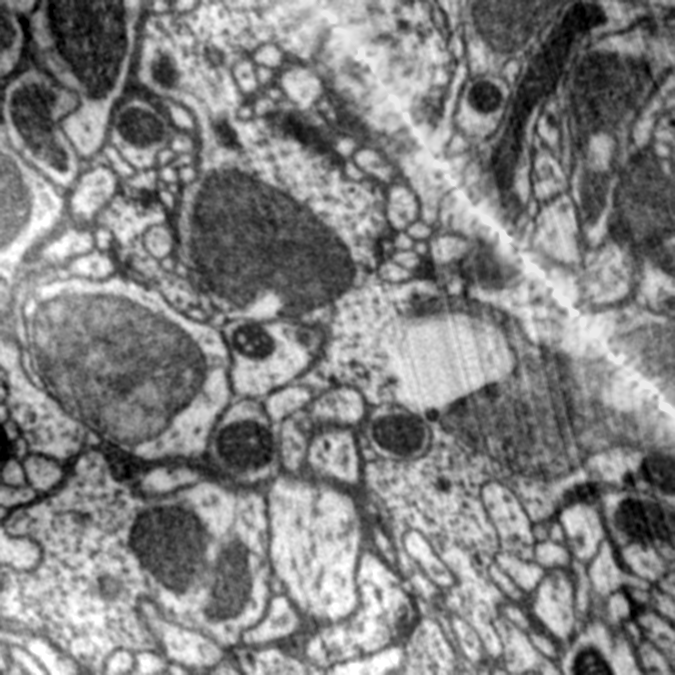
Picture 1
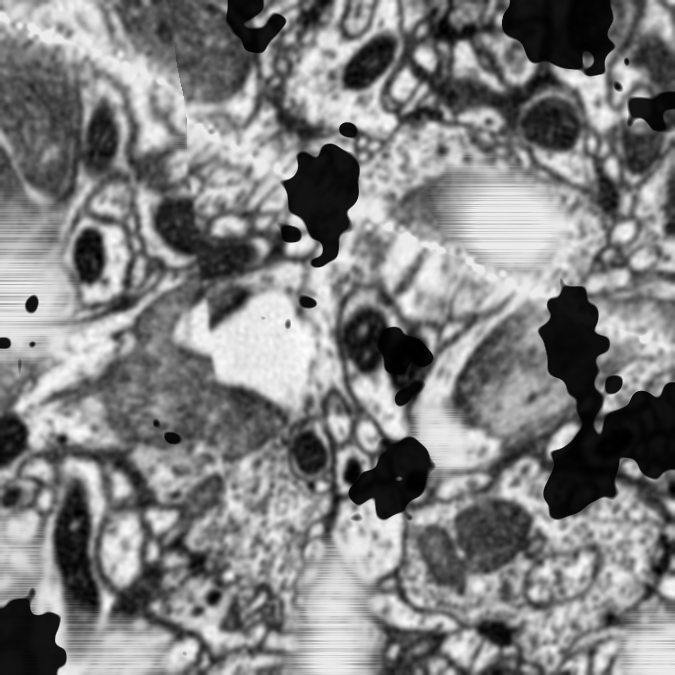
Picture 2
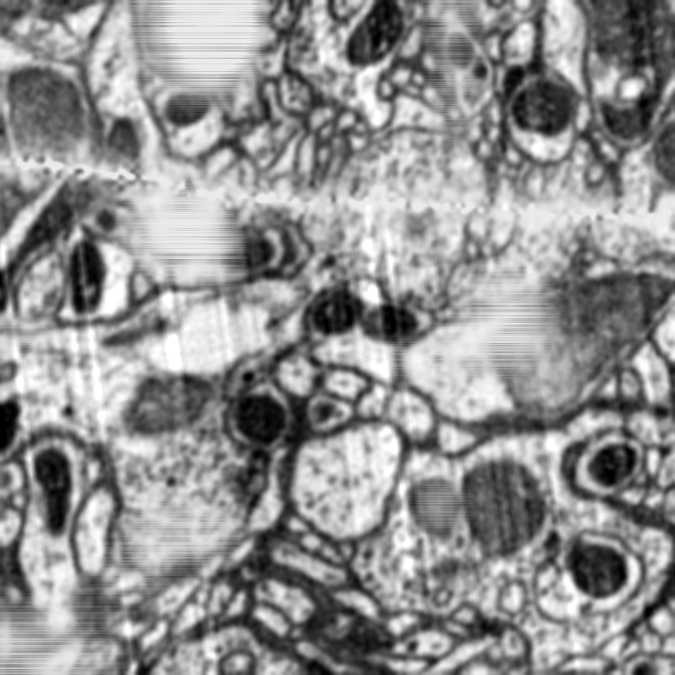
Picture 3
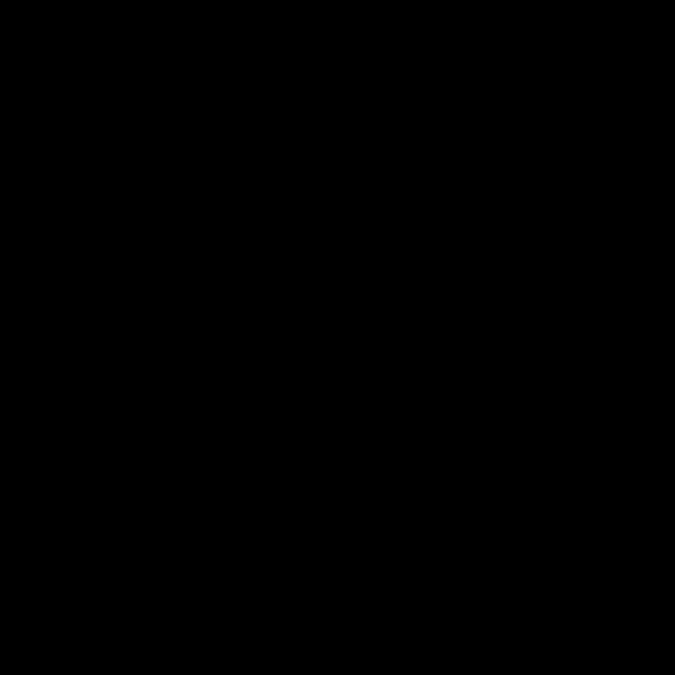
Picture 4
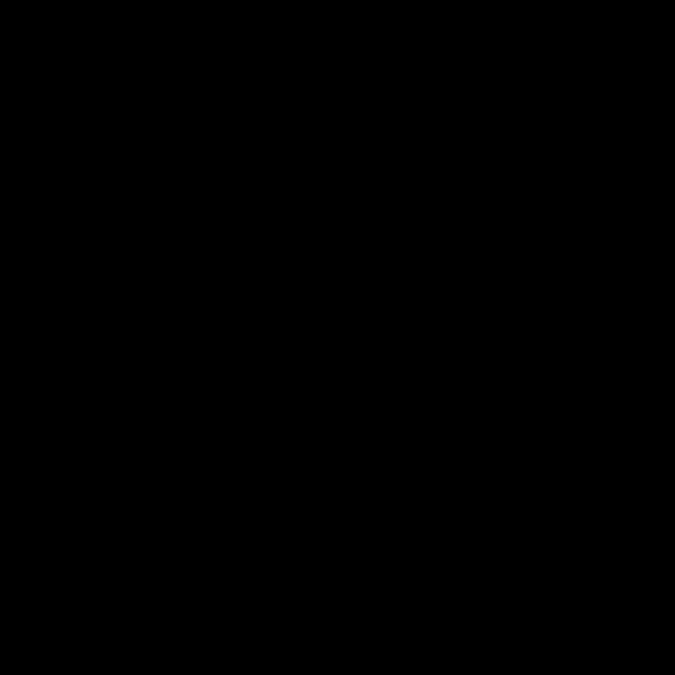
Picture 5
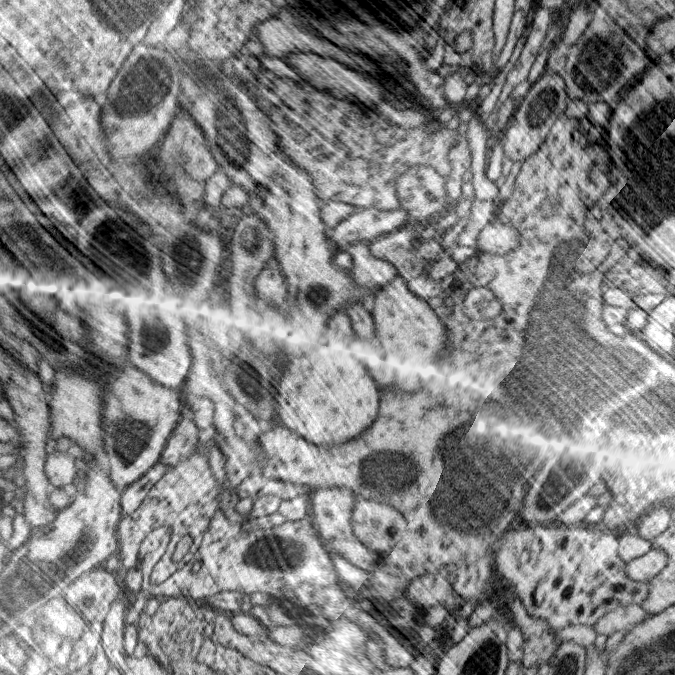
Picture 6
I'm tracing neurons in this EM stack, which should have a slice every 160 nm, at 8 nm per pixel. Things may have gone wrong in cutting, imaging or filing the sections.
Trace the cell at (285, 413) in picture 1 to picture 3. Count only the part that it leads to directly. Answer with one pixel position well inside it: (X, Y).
(349, 385)

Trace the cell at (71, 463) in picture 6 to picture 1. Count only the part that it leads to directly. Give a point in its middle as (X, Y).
(641, 559)

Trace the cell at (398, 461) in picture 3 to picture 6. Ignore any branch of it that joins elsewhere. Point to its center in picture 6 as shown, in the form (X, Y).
(325, 399)

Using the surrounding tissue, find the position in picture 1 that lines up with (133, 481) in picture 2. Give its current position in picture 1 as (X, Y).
(557, 504)

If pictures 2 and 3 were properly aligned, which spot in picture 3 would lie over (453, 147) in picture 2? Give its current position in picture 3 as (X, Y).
(447, 142)

